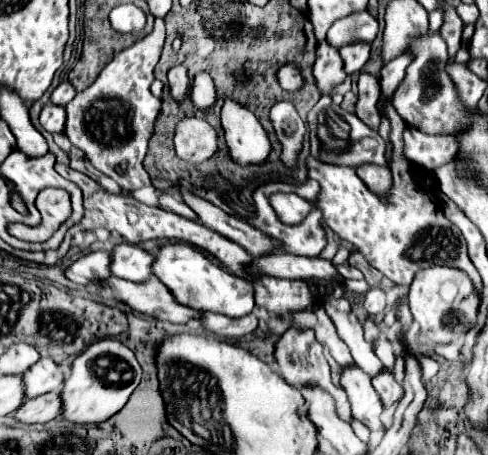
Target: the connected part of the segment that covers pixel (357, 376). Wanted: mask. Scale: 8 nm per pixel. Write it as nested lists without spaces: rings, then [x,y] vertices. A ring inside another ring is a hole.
[[[359,367],[345,369],[341,377],[341,387],[347,391],[353,417],[367,425],[371,431],[381,431],[381,401],[377,397],[377,391],[371,385],[371,377],[363,373]]]

